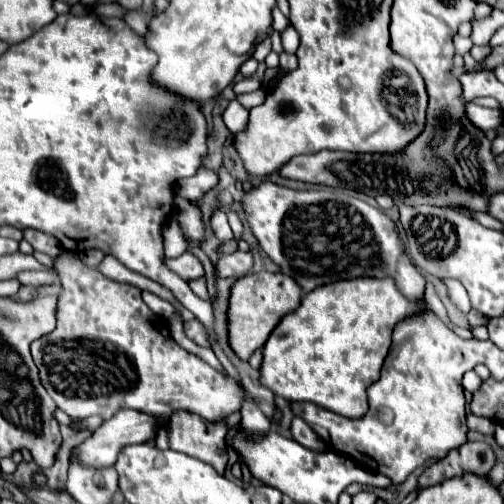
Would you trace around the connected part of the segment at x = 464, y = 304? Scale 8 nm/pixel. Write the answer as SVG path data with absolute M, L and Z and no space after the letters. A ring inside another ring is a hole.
M445 280L445 284L447 284L447 288L449 288L449 296L451 296L451 300L459 306L461 312L467 314L467 312L471 310L471 304L469 304L469 296L467 296L463 284L459 284L457 280Z

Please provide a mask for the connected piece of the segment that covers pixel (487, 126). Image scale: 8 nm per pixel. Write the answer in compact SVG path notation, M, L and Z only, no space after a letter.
M467 104L467 116L481 130L491 130L491 128L497 128L503 124L503 112L501 110L483 108L479 104Z

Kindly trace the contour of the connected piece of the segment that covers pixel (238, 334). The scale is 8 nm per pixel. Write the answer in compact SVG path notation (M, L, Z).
M259 272L249 274L241 280L237 280L231 288L229 298L229 342L231 348L241 356L241 360L249 360L251 354L267 342L273 328L279 324L279 320L297 310L301 304L301 288L295 280L291 280L287 274L271 274L271 272Z

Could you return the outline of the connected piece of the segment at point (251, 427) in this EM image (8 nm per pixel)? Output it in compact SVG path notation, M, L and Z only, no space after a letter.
M249 404L249 406L243 406L243 410L241 410L241 428L249 430L249 432L265 434L265 432L269 432L269 420L257 408L257 404Z

